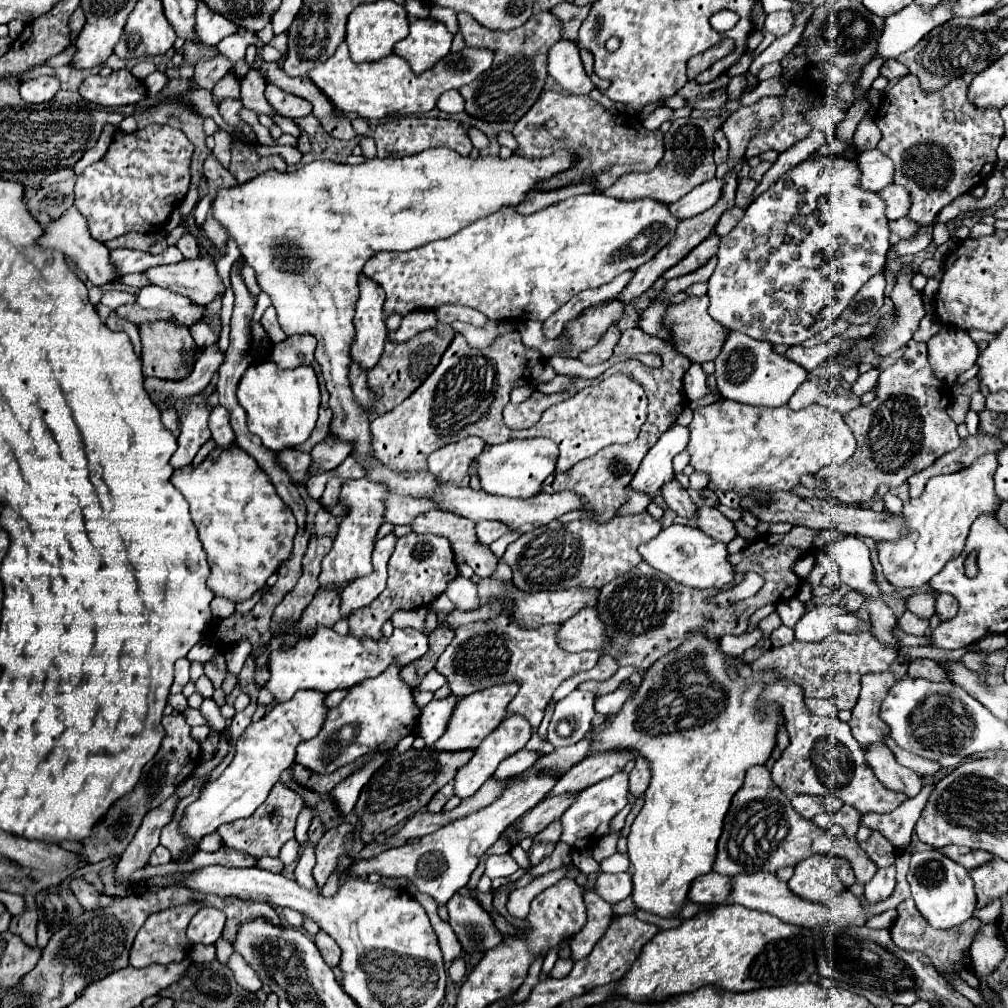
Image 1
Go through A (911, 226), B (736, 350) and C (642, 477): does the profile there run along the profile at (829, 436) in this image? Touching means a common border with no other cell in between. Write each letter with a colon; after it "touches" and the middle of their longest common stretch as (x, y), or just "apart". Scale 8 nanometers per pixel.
A: apart
B: touches (751, 404)
C: touches (689, 437)

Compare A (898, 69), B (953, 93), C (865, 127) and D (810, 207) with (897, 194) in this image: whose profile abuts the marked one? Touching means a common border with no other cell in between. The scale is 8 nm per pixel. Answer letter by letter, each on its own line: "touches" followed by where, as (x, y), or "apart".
A: apart
B: touches (909, 194)
C: apart
D: touches (885, 205)

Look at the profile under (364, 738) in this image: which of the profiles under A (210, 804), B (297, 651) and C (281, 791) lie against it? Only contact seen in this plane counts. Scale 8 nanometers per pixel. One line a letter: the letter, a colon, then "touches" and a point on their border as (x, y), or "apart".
A: touches (310, 738)
B: touches (379, 673)
C: apart

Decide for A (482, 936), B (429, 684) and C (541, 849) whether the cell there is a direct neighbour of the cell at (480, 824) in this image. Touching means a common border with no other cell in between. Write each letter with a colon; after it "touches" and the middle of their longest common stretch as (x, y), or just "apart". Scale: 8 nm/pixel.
A: touches (451, 897)
B: apart
C: apart

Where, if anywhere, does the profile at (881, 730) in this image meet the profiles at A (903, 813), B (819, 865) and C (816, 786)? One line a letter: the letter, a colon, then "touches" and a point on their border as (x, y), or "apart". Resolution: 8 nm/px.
A: apart
B: apart
C: touches (853, 736)

